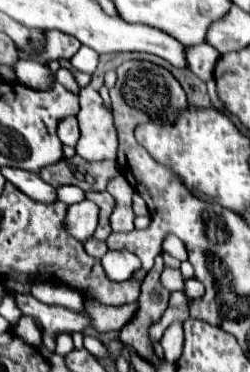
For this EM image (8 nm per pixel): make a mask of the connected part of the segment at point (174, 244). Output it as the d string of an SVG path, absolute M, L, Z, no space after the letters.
M173 235L165 237L165 241L163 241L163 251L171 253L171 255L177 257L179 261L185 261L185 259L187 259L187 249L185 249L185 245L183 245L183 241L181 241L179 237L173 237Z

